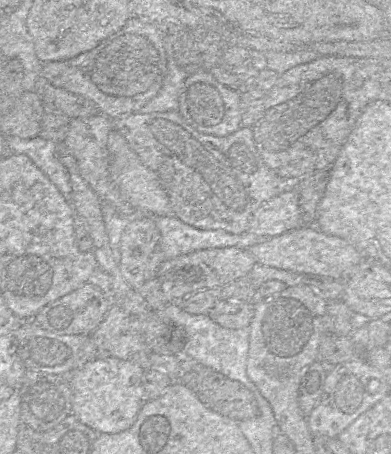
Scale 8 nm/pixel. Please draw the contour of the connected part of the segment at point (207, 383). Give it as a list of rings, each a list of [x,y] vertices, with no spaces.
[[[181,356],[178,382],[189,388],[208,409],[236,422],[249,420],[258,415],[254,394],[242,383],[232,380],[195,359]]]

